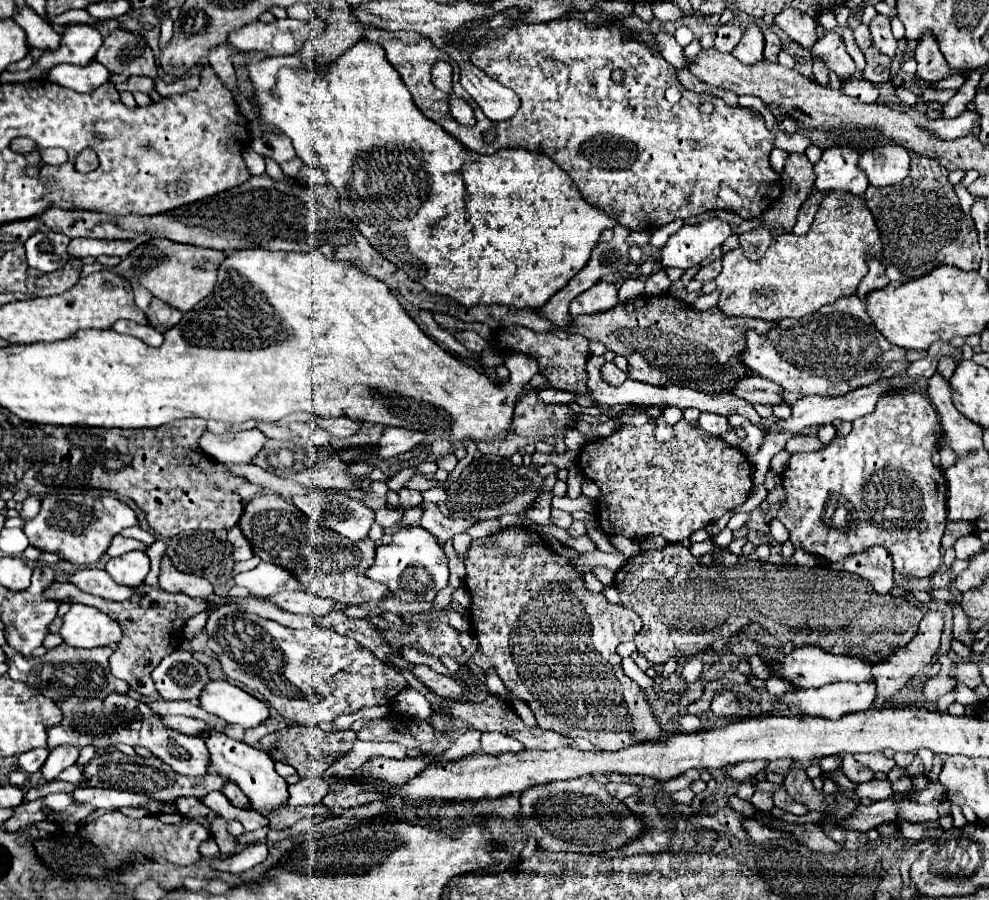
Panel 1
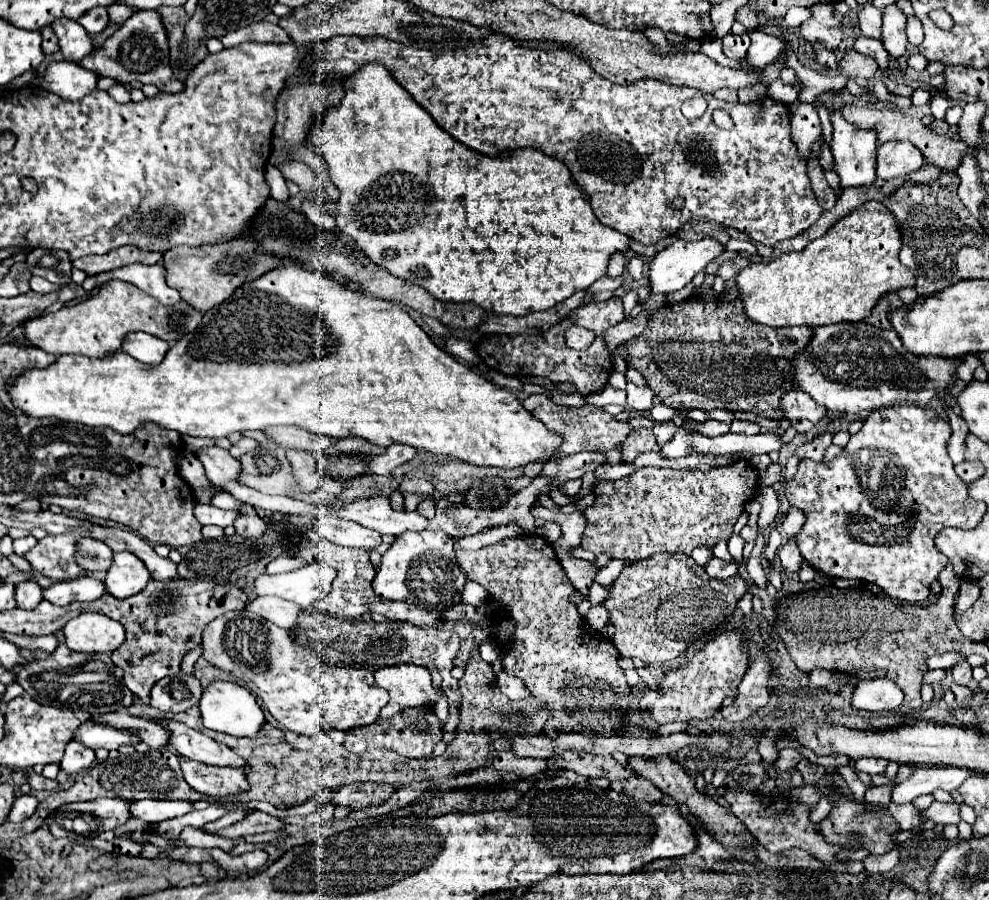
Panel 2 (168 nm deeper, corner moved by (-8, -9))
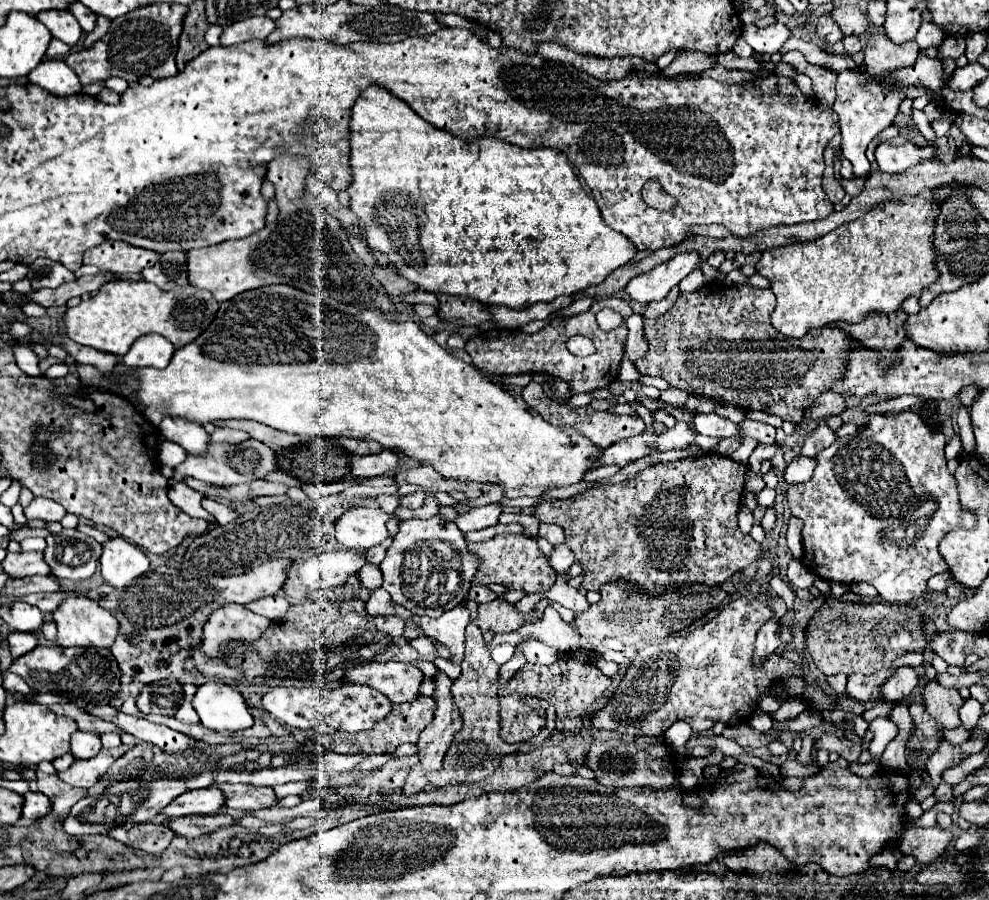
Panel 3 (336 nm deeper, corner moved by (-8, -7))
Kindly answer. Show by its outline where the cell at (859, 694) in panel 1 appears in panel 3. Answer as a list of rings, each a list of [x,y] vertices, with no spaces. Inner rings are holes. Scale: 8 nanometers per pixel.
[[[901,666],[897,668],[897,674],[891,676],[883,686],[881,686],[881,696],[887,702],[903,702],[911,690],[917,686],[919,676],[915,674],[913,668]]]

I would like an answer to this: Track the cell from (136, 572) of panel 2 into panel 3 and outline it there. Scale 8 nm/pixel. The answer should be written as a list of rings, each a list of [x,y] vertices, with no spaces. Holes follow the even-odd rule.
[[[115,536],[103,542],[103,552],[99,558],[99,570],[107,584],[115,588],[125,588],[131,580],[145,574],[149,560],[145,552],[125,538]]]

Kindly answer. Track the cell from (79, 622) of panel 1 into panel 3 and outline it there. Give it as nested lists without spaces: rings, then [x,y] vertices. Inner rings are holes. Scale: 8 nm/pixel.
[[[69,596],[53,616],[59,646],[109,648],[119,634],[117,620],[87,596]]]

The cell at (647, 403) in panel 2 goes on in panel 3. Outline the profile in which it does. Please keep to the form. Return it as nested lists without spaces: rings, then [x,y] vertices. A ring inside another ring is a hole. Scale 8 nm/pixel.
[[[623,360],[621,362],[621,370],[619,370],[619,376],[617,376],[621,382],[639,382],[641,374],[635,370],[635,366],[629,362],[629,360]]]

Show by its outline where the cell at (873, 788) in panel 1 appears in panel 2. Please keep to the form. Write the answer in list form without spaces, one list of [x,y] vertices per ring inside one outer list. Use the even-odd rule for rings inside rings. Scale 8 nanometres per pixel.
[[[917,766],[915,772],[905,782],[893,786],[891,802],[893,804],[907,804],[923,794],[935,792],[937,788],[953,792],[963,784],[963,780],[967,776],[971,776],[971,770],[965,770],[965,768]]]

